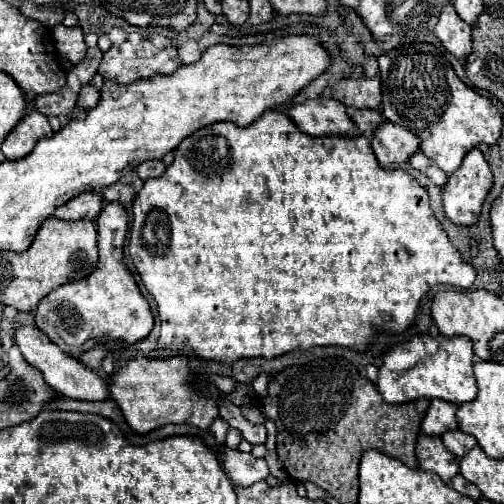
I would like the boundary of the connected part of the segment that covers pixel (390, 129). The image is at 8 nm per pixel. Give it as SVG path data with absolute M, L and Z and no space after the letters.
M383 122L383 128L379 128L379 132L371 138L371 148L383 168L393 168L419 152L419 136L407 132L399 124Z

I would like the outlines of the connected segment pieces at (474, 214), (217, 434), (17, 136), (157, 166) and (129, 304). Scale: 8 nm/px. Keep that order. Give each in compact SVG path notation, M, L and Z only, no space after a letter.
M475 148L475 152L467 154L467 160L463 160L463 164L459 166L459 172L455 172L455 176L449 176L449 182L443 188L443 210L445 216L459 226L473 226L479 222L479 214L481 214L481 206L489 194L493 186L493 174L489 164L483 158L483 152L479 148Z
M221 418L213 422L211 434L213 434L213 438L215 438L217 448L225 448L225 434L227 434L227 430L229 430L229 424L225 424Z
M33 110L17 122L17 126L5 138L1 150L7 160L19 160L19 158L25 158L33 150L39 138L51 136L51 134L53 130L49 126L47 116Z
M147 160L137 168L137 174L141 180L149 180L149 178L161 178L165 172L165 164L163 160Z
M119 202L105 204L97 218L99 234L99 262L93 274L85 280L65 284L49 292L37 308L35 322L41 332L49 336L63 352L79 356L93 346L113 340L123 344L135 344L149 336L153 330L153 314L147 300L141 296L133 276L123 264L123 242L129 228L129 218Z

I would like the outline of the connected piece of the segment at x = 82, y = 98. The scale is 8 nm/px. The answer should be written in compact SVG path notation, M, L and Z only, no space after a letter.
M85 84L79 92L79 100L77 100L77 106L83 108L83 110L91 110L95 108L95 104L99 102L99 90L93 86L93 84Z

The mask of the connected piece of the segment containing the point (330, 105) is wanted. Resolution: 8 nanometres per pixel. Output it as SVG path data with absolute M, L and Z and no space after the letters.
M313 98L289 110L291 120L309 136L359 136L359 128L347 114L347 106L333 98Z

